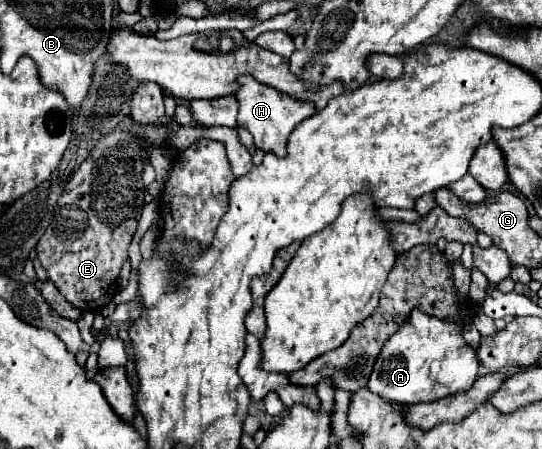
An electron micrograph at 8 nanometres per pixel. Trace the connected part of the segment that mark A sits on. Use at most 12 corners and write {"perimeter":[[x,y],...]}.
{"perimeter":[[414,311],[384,343],[370,391],[402,405],[470,389],[462,327]]}

